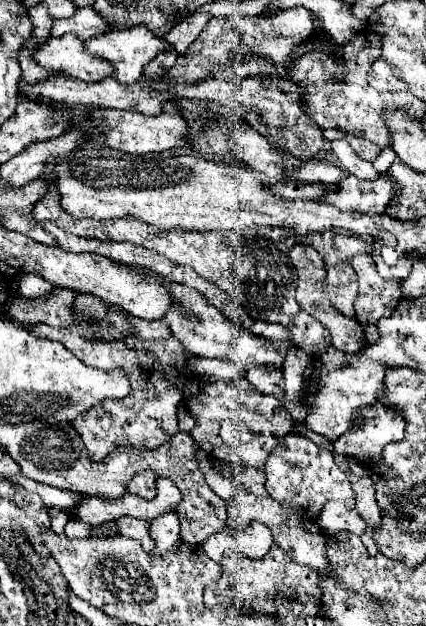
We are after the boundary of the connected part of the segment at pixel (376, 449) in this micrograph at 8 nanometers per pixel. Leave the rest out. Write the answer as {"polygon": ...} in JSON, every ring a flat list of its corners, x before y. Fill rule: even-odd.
{"polygon":[[375,403,363,411,363,425,355,433,341,435,333,441,337,453,355,459,365,469,375,467,383,461,383,447,391,441,399,441,405,433,405,419,397,409,385,407,383,403]]}

